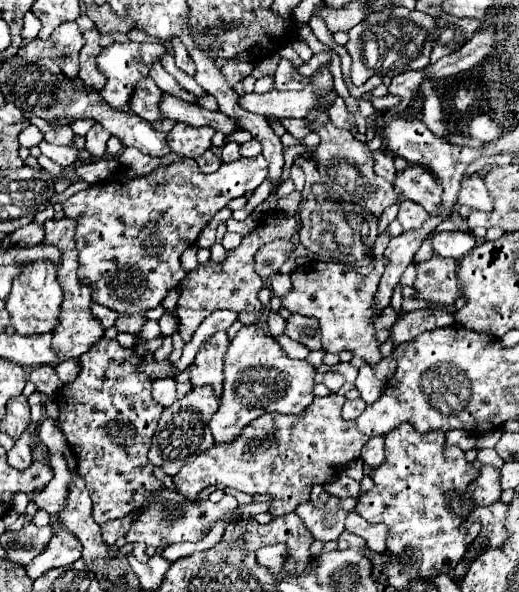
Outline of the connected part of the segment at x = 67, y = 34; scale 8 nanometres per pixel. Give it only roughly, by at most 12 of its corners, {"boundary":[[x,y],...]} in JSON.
{"boundary":[[76,22],[58,26],[48,40],[18,50],[30,64],[52,58],[62,74],[78,78],[84,38]]}

